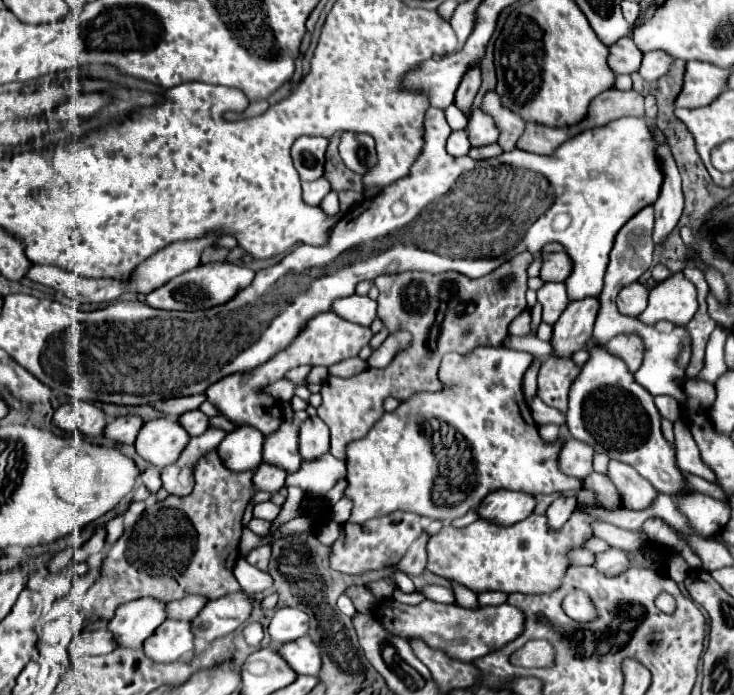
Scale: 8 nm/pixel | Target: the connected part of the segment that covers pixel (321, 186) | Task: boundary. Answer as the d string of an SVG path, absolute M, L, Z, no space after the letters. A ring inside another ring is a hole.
M324 176L312 182L303 181L302 186L304 186L304 202L310 206L318 206L322 198L332 190L330 182Z

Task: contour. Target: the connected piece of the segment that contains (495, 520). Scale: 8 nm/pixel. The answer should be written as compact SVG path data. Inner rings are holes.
M510 490L490 492L476 508L478 518L496 526L512 526L532 514L536 500L532 494L514 494Z

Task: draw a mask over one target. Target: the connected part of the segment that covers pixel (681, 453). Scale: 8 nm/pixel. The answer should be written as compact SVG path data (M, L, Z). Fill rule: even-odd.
M682 420L674 422L676 462L678 462L678 466L682 466L682 470L688 470L692 474L702 476L708 482L716 482L714 474L710 474L710 470L706 470L706 466L702 466L702 460L698 460L698 446L696 446L696 442L694 442L694 438L688 430L690 428L686 428L682 424Z

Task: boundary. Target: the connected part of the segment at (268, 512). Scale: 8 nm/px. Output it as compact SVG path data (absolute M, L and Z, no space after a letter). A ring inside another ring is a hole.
M262 502L262 504L254 504L254 516L256 518L262 518L262 520L274 520L280 512L280 506L276 506L274 502Z

